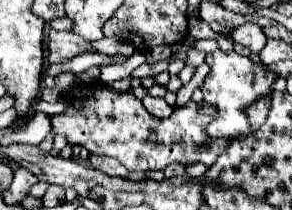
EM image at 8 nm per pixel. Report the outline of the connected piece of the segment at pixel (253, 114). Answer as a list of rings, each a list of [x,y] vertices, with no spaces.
[[[257,100],[257,104],[253,104],[253,108],[249,108],[247,116],[251,120],[251,128],[253,130],[261,128],[261,124],[265,122],[265,116],[269,112],[269,104],[271,104],[271,100]]]

